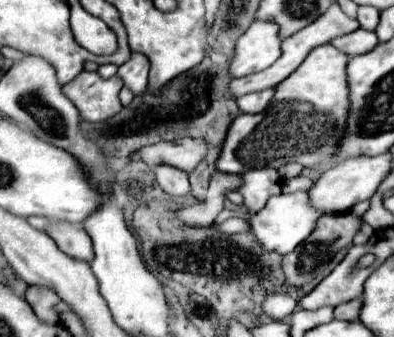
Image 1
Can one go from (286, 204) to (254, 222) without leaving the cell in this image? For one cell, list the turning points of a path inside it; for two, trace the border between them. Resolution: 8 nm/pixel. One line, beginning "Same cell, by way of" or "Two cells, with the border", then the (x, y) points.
Same cell, by way of (270, 218)

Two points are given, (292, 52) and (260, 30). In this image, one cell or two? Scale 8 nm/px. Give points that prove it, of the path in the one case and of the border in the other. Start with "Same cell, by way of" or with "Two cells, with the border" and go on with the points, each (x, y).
Two cells, with the border (232, 78), (246, 77), (247, 75), (252, 75), (253, 73), (264, 71), (265, 69), (267, 69), (267, 67), (270, 67), (282, 55), (282, 40)

